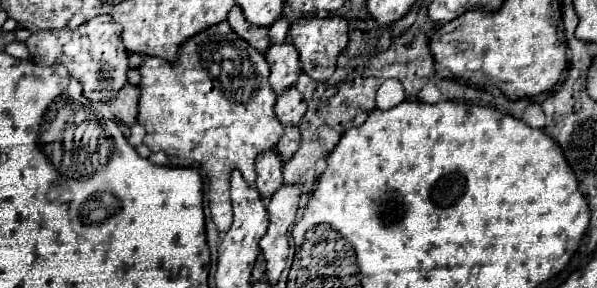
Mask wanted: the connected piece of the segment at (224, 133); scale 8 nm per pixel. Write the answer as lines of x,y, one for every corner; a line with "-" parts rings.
227,21
213,25
211,29
201,31
191,37
179,49
177,61
165,61
157,57
145,57
141,71
141,99
139,99
139,123
147,129
145,145
157,153
163,151
167,155
185,157
197,161
205,175
209,177
209,207
213,221
221,233
225,233
233,223
233,209
229,197
229,181
231,173
239,169
247,181
247,185
255,185
255,159
277,147
283,137
283,127
275,117
275,91
269,85
269,65
265,57
253,49
247,41
239,39

